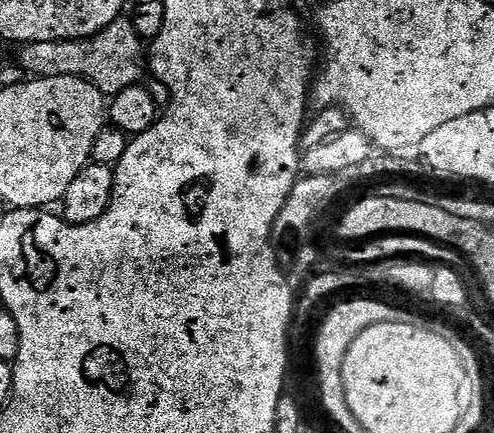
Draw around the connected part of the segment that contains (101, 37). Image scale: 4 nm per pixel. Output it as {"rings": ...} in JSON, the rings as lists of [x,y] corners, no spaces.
{"rings":[[[127,17],[115,19],[110,26],[102,29],[98,34],[90,36],[88,39],[67,39],[66,41],[38,41],[37,43],[26,43],[19,48],[20,59],[18,65],[29,76],[45,79],[46,77],[58,77],[59,75],[69,75],[85,79],[87,83],[92,83],[106,97],[111,97],[122,93],[122,89],[130,89],[141,82],[140,79],[146,75],[146,47],[140,44],[140,35],[136,32],[136,27]]]}

